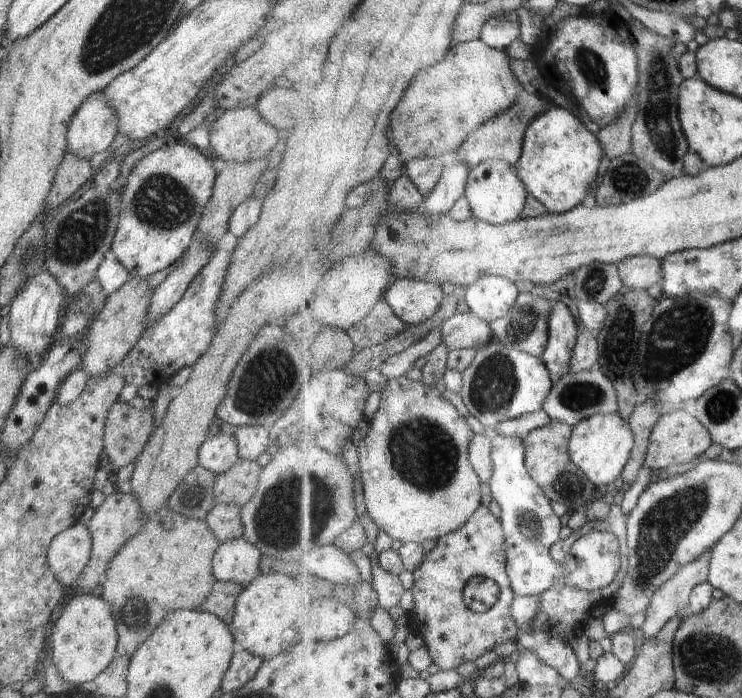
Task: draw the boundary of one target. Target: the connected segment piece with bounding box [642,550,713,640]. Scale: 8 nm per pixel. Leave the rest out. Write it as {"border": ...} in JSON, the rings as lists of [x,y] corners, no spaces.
{"border":[[[708,550],[706,556],[684,566],[680,574],[676,574],[666,586],[654,594],[654,602],[650,604],[642,626],[646,638],[656,638],[670,620],[691,613],[693,590],[709,580],[712,552],[713,550]]]}

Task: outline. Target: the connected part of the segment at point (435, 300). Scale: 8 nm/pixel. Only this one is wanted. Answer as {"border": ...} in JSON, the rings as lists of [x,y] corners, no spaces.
{"border":[[[405,278],[394,280],[385,298],[408,326],[433,319],[445,302],[446,292],[439,283]]]}

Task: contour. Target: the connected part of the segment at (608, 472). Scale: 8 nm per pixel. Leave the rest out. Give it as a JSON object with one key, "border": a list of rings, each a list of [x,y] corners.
{"border":[[[620,411],[612,414],[598,414],[575,426],[573,438],[570,441],[570,454],[572,454],[572,460],[578,464],[578,468],[596,484],[597,488],[608,487],[608,484],[623,476],[636,443],[634,428],[630,420],[626,420]]]}

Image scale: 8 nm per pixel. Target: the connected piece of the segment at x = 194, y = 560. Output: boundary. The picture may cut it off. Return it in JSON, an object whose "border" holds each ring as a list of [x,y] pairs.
{"border":[[[169,509],[168,517],[170,530],[161,521],[152,517],[147,519],[138,534],[120,546],[120,550],[110,561],[103,582],[99,585],[98,593],[110,604],[112,618],[115,622],[118,636],[115,659],[122,656],[131,658],[139,648],[142,648],[143,642],[154,632],[156,625],[166,618],[167,614],[178,609],[192,610],[202,606],[217,581],[213,574],[212,559],[220,542],[208,528],[205,520],[186,518],[172,509]]]}

